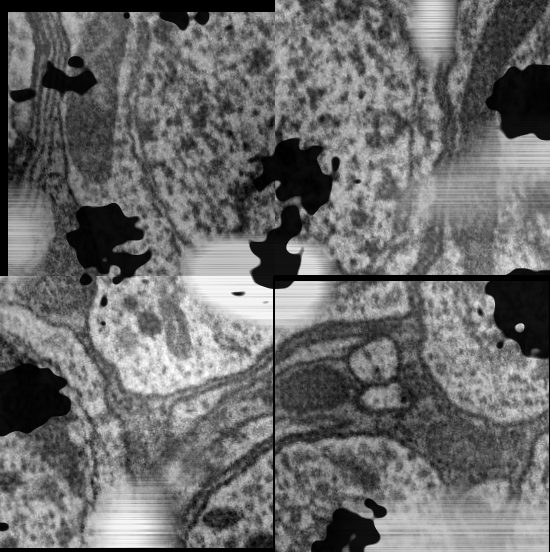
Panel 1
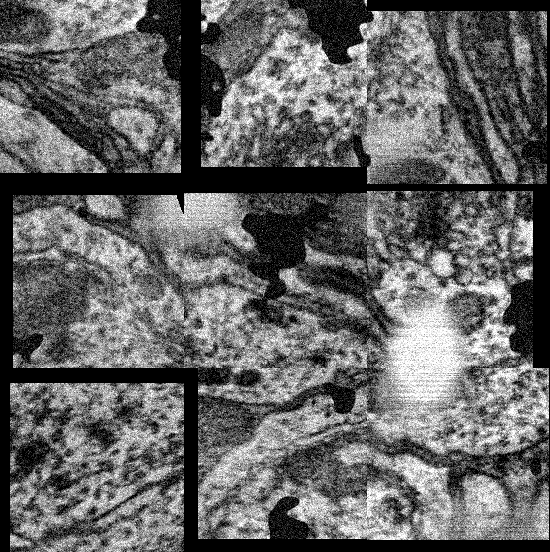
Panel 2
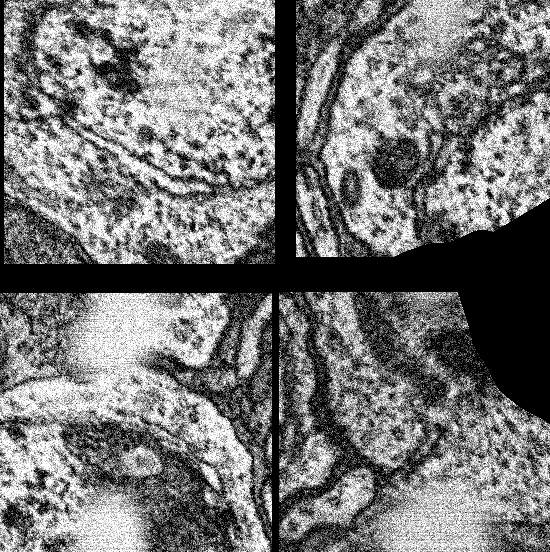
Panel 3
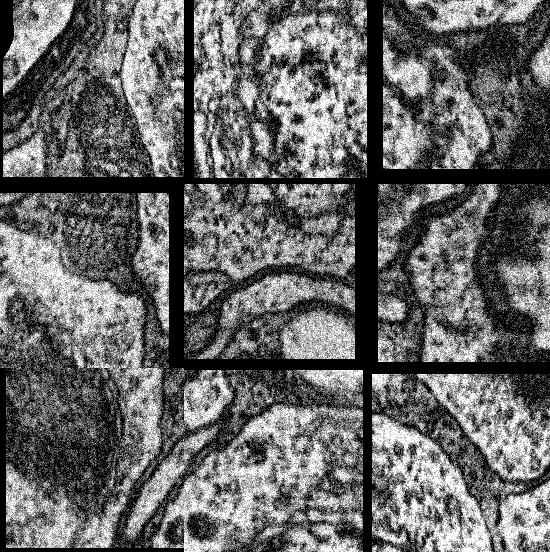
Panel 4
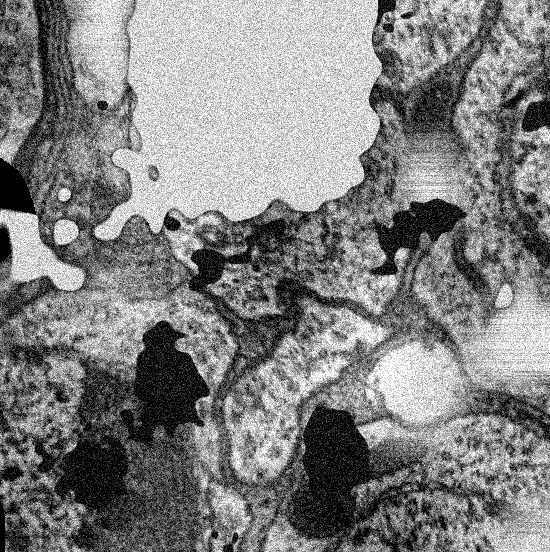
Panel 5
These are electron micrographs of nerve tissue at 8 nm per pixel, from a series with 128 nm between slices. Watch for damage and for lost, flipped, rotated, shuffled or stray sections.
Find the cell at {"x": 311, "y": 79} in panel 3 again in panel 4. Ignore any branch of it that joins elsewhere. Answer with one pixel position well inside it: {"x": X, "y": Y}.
{"x": 153, "y": 493}

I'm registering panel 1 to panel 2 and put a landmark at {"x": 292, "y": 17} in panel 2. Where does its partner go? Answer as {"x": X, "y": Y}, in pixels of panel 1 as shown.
{"x": 480, "y": 492}

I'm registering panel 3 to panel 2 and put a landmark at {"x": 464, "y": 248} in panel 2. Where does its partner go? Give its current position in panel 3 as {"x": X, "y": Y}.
{"x": 456, "y": 111}

